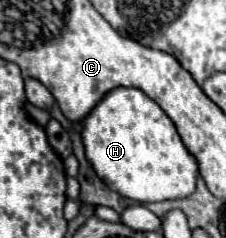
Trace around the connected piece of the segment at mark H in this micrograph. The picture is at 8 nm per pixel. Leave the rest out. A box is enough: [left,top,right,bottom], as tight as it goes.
[83,88,199,202]

